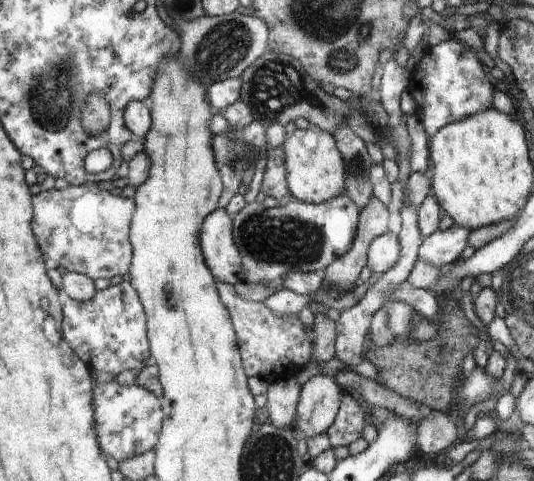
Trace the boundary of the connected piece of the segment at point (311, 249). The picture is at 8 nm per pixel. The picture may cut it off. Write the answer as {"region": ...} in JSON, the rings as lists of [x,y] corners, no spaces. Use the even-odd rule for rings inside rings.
{"region":[[[338,196],[320,204],[294,199],[273,209],[258,201],[247,204],[234,215],[233,222],[233,239],[241,253],[243,281],[278,291],[292,272],[325,271],[330,263],[353,248],[359,217],[358,207],[347,196]]]}

